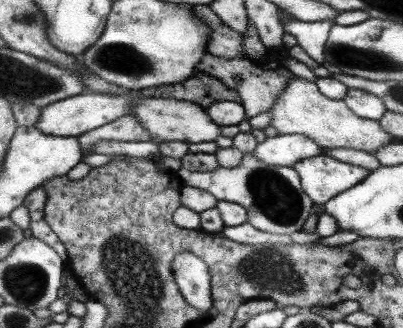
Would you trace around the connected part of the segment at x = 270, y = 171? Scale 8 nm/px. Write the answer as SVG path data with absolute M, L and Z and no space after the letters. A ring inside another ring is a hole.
M245 152L239 166L217 167L211 172L195 172L180 167L175 172L182 187L198 188L208 192L215 200L233 202L245 209L246 222L261 232L290 235L297 232L309 218L314 204L302 191L298 174L293 167L269 166Z

